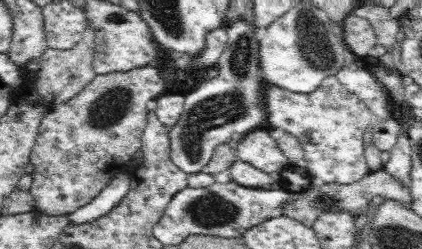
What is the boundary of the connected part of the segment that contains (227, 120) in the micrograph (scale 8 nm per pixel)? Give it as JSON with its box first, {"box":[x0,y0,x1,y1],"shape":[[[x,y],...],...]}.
{"box":[169,20,268,175],"shape":[[[242,20],[228,26],[230,39],[228,39],[228,47],[224,49],[216,63],[218,76],[208,80],[201,76],[198,85],[191,92],[172,91],[172,93],[184,94],[185,101],[182,116],[176,125],[169,129],[170,157],[188,175],[202,172],[202,168],[206,167],[210,159],[213,158],[212,153],[217,147],[232,141],[236,133],[238,133],[238,137],[242,137],[250,131],[261,129],[264,123],[268,123],[265,113],[265,83],[260,78],[259,71],[259,41],[256,41],[256,36],[254,37],[253,26]]]}

